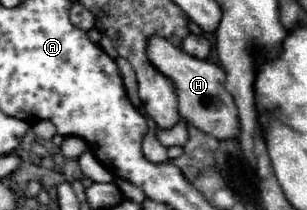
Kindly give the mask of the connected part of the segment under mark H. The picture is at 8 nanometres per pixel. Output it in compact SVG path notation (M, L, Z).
M158 36L150 38L150 42L148 42L148 58L164 76L172 78L172 82L176 84L178 112L188 124L200 128L206 134L212 134L218 140L238 138L238 134L240 134L238 108L236 108L232 96L226 92L226 86L224 86L226 72L220 66L216 66L208 60L198 60Z

